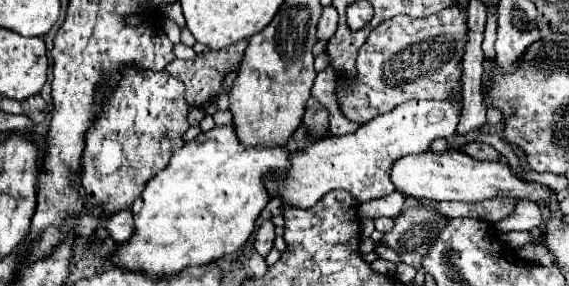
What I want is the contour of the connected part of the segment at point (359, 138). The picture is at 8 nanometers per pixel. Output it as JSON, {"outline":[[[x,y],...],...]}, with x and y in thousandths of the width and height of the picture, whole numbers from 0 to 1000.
{"outline":[[[726,350],[698,371],[680,399],[638,434],[627,462],[606,476],[578,476],[536,517],[536,531],[515,538],[515,580],[508,622],[490,636],[469,622],[473,671],[497,699],[497,720],[547,727],[578,664],[610,664],[638,713],[659,692],[684,685],[694,657],[687,636],[687,580],[719,538],[743,538],[757,524],[757,497],[768,483],[789,483],[810,406],[810,371],[800,350]]]}

